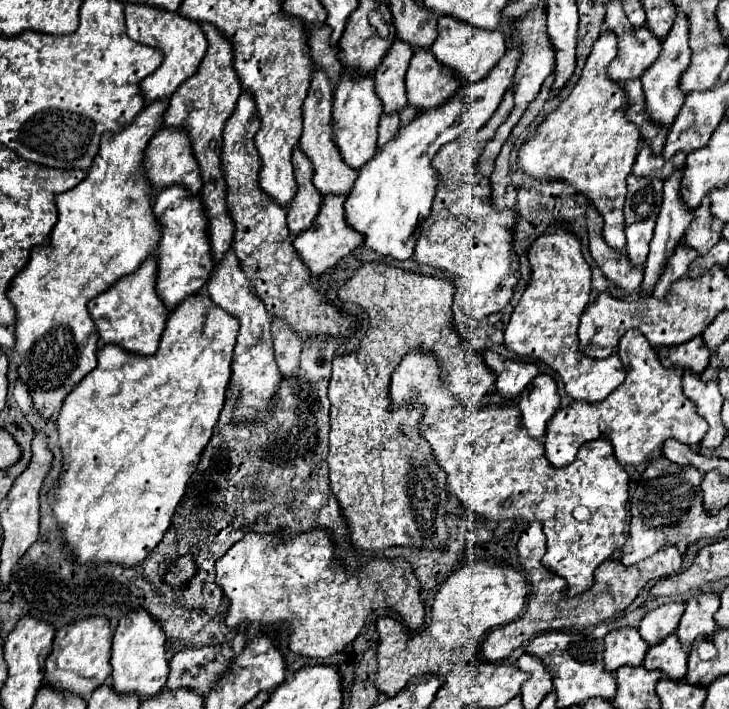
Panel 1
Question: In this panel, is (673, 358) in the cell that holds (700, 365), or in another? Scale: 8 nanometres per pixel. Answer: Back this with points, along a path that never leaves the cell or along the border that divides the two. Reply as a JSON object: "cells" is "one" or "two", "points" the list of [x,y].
{"cells":"one","points":[[687,359]]}

